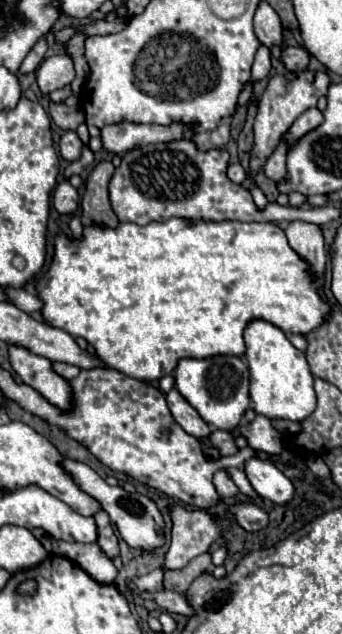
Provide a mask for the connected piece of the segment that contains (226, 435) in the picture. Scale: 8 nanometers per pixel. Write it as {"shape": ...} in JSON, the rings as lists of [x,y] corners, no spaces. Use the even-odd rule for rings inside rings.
{"shape":[[[214,430],[214,432],[210,434],[210,438],[204,438],[204,440],[212,442],[212,444],[220,450],[222,456],[230,456],[230,454],[236,454],[236,452],[238,452],[238,448],[234,446],[234,436],[232,436],[232,432]]]}

